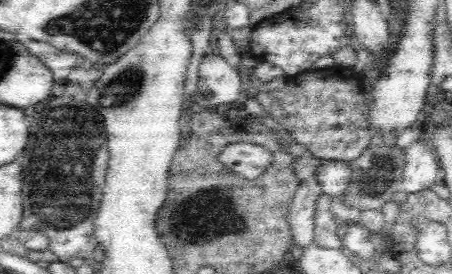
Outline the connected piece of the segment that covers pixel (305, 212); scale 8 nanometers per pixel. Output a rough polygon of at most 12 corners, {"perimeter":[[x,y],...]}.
{"perimeter":[[317,178],[301,181],[292,197],[288,223],[293,245],[314,243]]}

